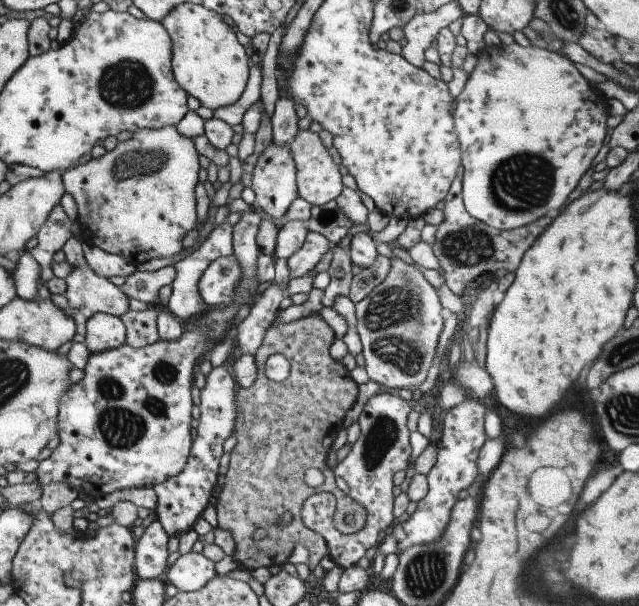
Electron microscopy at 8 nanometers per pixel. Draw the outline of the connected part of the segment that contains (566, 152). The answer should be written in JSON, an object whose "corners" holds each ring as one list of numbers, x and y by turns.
{"corners":[[514,42,505,46,484,46,478,53,478,63,469,75,463,91,456,97,454,125,460,141,461,165,463,165,462,200,465,209,475,219,489,224,498,230,512,230,523,227,546,216,551,209,561,209,571,192,579,185,581,177,593,165,593,159,605,143,608,118,605,100,575,67,574,63,563,54,530,44,527,47]]}

